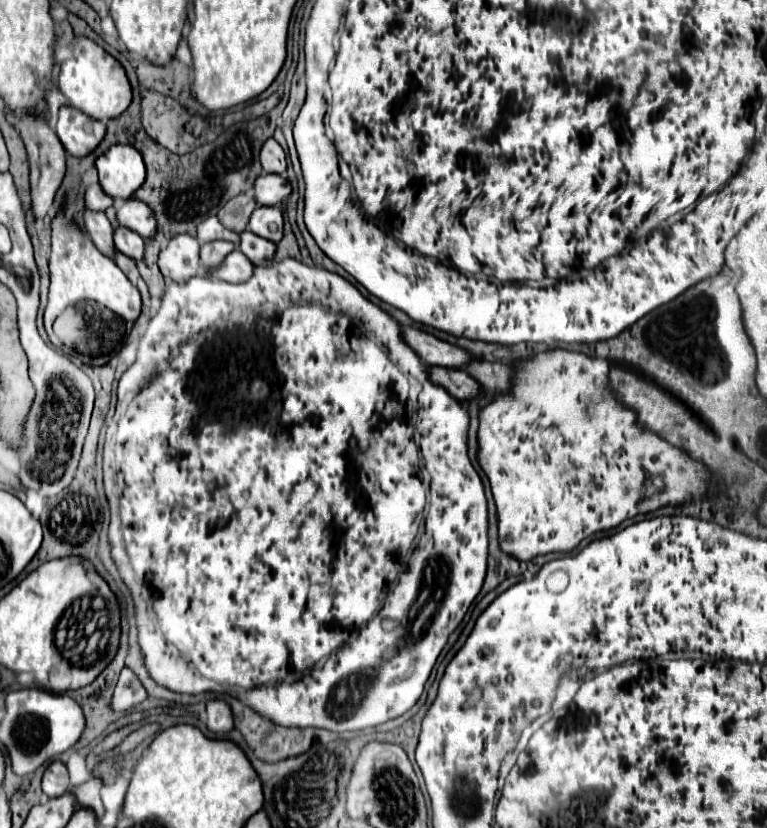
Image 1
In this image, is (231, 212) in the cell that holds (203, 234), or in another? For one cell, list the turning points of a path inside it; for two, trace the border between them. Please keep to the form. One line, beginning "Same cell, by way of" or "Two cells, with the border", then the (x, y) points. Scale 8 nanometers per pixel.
Two cells, with the border (216, 215), (218, 216), (220, 223), (222, 223), (222, 225), (224, 225), (226, 229), (229, 229), (230, 231), (235, 231), (237, 234), (240, 234)

